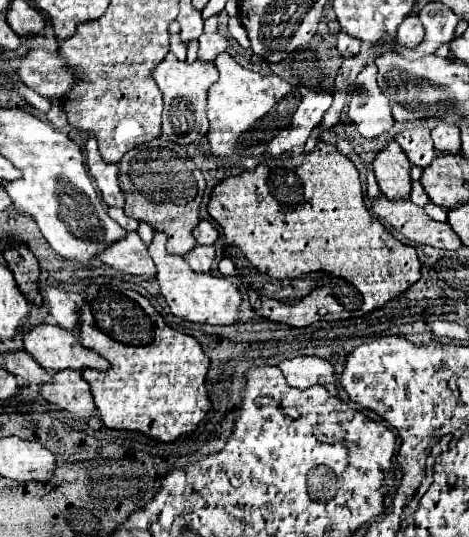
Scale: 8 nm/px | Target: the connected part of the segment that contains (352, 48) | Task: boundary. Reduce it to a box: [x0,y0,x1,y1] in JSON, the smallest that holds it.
[336,32,362,58]

